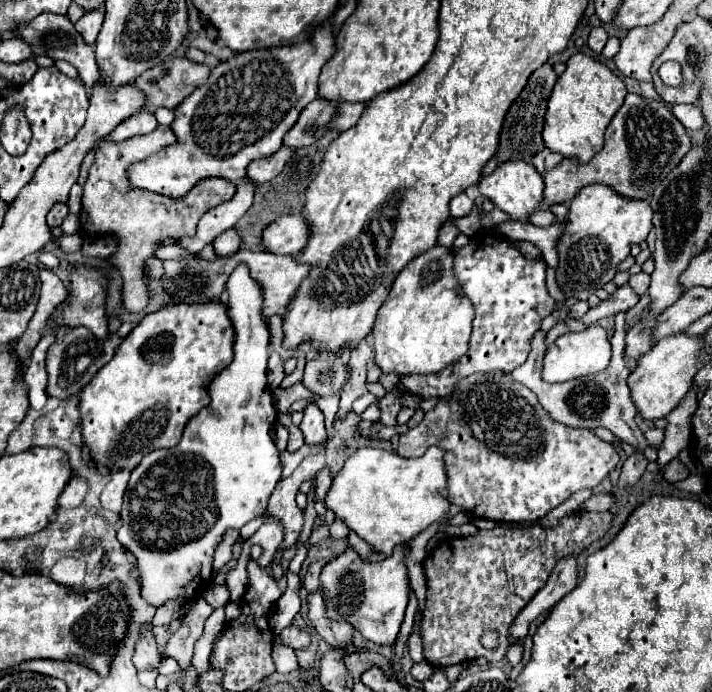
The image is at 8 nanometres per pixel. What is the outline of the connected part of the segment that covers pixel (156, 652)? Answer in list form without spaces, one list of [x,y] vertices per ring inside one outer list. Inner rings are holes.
[[[149,630],[143,632],[143,638],[141,638],[139,644],[137,644],[133,662],[135,662],[135,668],[137,668],[137,670],[153,670],[153,672],[159,672],[161,662],[163,662],[163,654],[161,654],[161,650],[157,648],[157,642],[155,642],[155,638],[151,636]]]

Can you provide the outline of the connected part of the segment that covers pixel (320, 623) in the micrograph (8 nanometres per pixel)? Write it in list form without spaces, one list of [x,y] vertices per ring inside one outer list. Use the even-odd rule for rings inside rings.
[[[315,590],[309,594],[309,622],[317,630],[317,634],[329,644],[329,648],[341,648],[353,644],[355,628],[345,622],[333,622],[325,614],[323,592]]]

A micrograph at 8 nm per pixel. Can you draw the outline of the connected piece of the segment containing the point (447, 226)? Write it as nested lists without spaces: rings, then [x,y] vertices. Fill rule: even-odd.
[[[445,222],[439,230],[439,238],[437,238],[437,246],[443,246],[443,248],[453,248],[453,240],[457,238],[459,230],[451,224],[451,222]]]

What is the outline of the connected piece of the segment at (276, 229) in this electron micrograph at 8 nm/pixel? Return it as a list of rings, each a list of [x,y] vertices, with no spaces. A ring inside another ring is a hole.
[[[297,214],[297,216],[281,216],[281,220],[275,220],[265,228],[263,232],[263,246],[269,252],[275,254],[299,254],[311,236],[311,228],[307,220]]]

